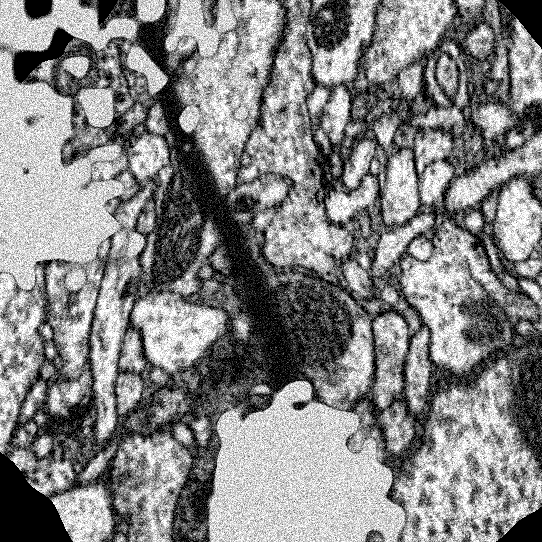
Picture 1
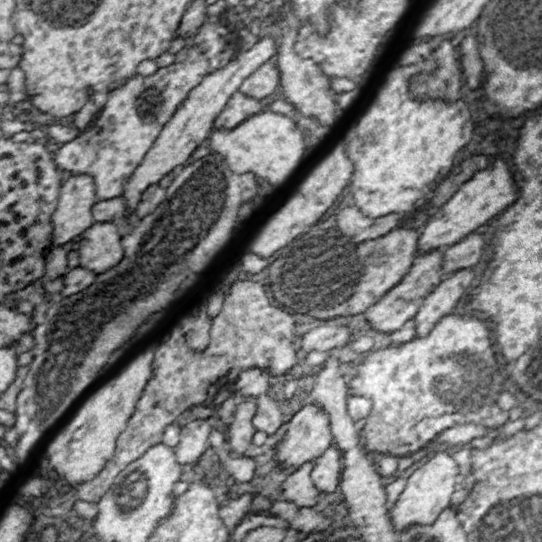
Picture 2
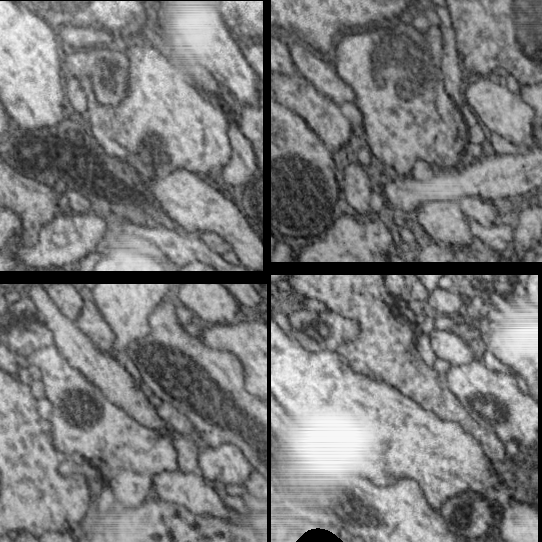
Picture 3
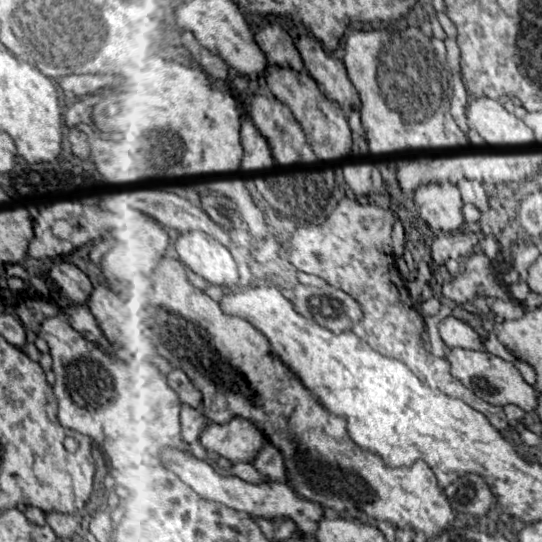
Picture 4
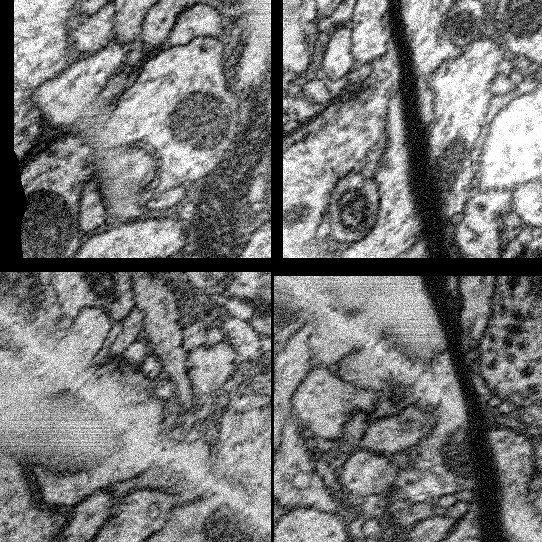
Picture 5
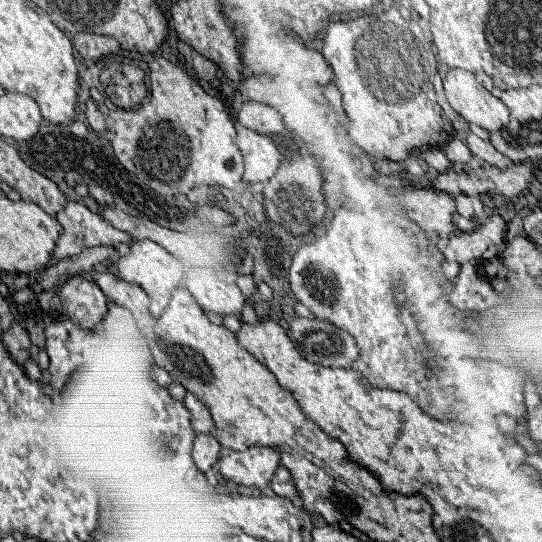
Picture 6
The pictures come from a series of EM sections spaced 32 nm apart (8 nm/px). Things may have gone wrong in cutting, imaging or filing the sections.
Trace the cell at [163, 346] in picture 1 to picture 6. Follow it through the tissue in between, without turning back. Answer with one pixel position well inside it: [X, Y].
[157, 270]

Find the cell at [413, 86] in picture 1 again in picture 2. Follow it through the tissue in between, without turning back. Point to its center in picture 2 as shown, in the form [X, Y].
[236, 508]

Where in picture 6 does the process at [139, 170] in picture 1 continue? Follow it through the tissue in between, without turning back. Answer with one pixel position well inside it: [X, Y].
[254, 467]

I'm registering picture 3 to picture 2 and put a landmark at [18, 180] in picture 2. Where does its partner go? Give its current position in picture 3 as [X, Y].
[152, 541]

